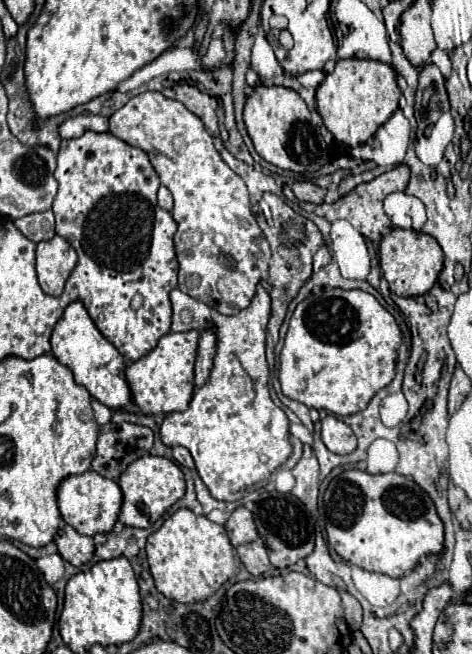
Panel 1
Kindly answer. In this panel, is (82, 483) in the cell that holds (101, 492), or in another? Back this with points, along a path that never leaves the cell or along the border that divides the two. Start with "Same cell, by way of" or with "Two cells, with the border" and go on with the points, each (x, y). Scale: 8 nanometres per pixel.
Same cell, by way of (91, 477)

